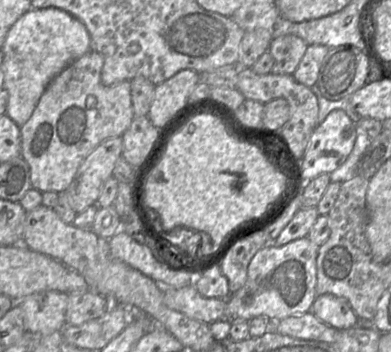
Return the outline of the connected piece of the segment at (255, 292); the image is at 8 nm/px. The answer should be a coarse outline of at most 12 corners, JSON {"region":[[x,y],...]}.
{"region":[[268,242],[227,320],[271,322],[311,311],[318,248]]}

